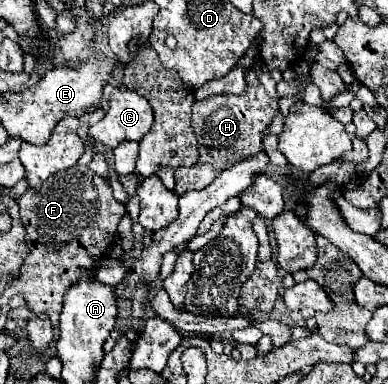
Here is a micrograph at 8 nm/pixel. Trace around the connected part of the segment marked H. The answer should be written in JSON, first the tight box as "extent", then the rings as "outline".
{"extent":[174,69,276,195],"outline":[[[254,69],[246,73],[246,85],[246,91],[240,95],[216,95],[212,99],[204,99],[204,103],[194,103],[192,129],[198,139],[200,159],[194,167],[174,171],[178,195],[208,187],[224,169],[232,167],[240,159],[246,159],[248,155],[256,155],[254,151],[262,147],[260,131],[274,119],[276,99],[266,93]]]}

